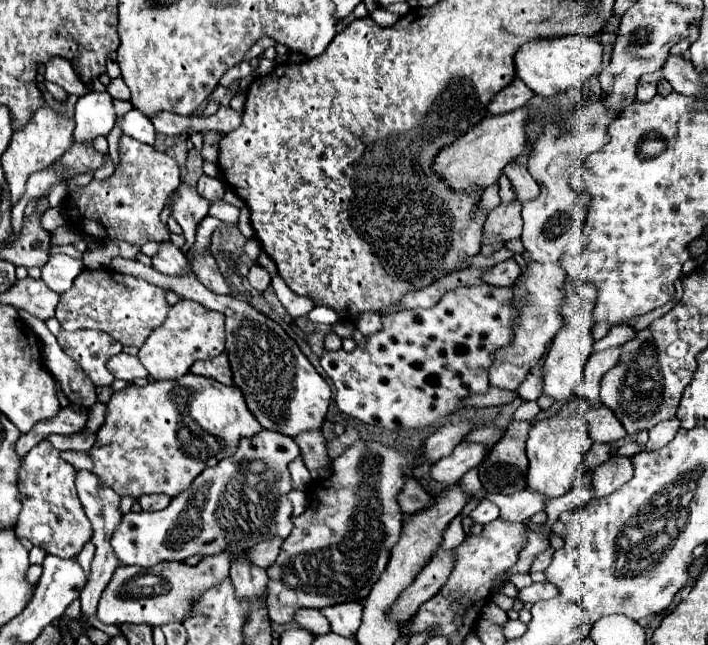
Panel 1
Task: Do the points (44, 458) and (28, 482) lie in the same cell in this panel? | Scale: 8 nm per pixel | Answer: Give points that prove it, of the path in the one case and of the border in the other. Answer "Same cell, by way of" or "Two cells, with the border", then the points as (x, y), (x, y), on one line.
Same cell, by way of (30, 468)

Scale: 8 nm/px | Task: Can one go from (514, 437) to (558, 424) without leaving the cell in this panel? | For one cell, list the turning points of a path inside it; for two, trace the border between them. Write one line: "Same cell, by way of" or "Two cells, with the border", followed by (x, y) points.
Two cells, with the border (526, 488), (526, 476), (529, 466), (526, 442), (531, 427), (538, 420), (553, 417), (571, 401), (582, 398)

